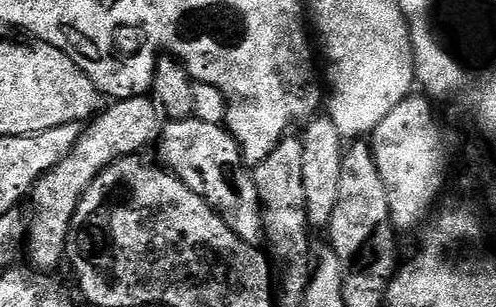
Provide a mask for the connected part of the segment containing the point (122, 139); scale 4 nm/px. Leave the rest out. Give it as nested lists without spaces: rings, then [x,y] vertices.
[[[150,95],[146,96],[138,96],[137,98],[125,98],[124,100],[116,100],[114,102],[108,103],[107,105],[80,131],[79,133],[79,141],[75,143],[73,146],[73,150],[69,150],[69,154],[65,158],[61,158],[61,162],[57,162],[55,166],[53,166],[53,170],[49,170],[46,175],[42,176],[40,180],[35,181],[35,187],[31,189],[29,193],[29,201],[31,200],[31,216],[29,212],[29,219],[25,224],[25,254],[27,250],[27,256],[29,259],[30,267],[36,270],[55,270],[51,268],[55,268],[60,263],[61,265],[65,260],[65,253],[67,251],[67,235],[69,234],[69,230],[71,229],[71,223],[73,222],[73,214],[77,210],[77,206],[81,202],[81,198],[83,197],[83,192],[91,185],[93,182],[93,178],[97,178],[97,174],[101,174],[103,171],[108,168],[111,163],[115,160],[120,160],[123,156],[133,156],[139,153],[142,153],[144,150],[143,147],[146,144],[151,143],[151,145],[163,135],[163,125],[165,123],[164,113],[161,111],[158,104],[155,103],[154,99]]]

